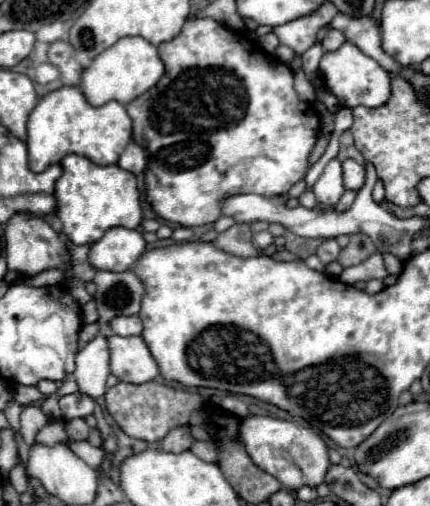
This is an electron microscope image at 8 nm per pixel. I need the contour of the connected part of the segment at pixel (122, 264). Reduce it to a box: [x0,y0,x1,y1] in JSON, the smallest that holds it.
[89,226,147,272]

